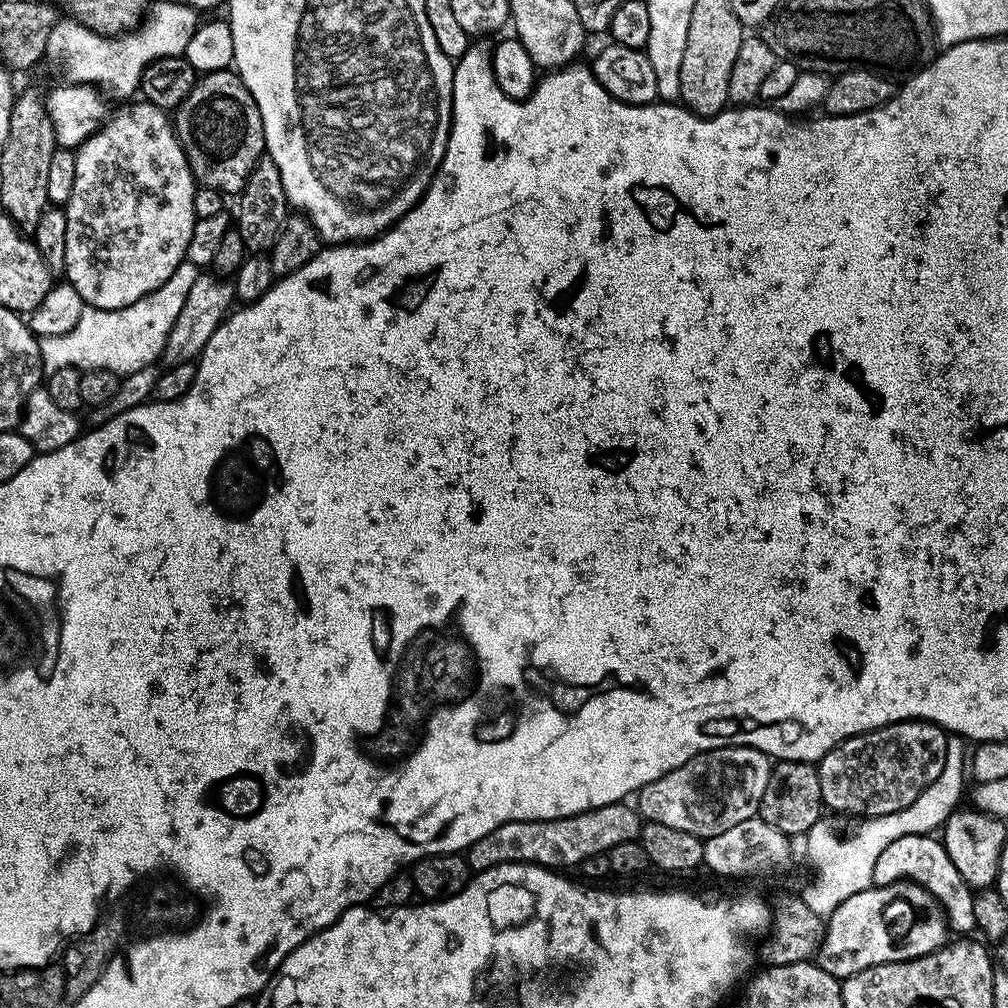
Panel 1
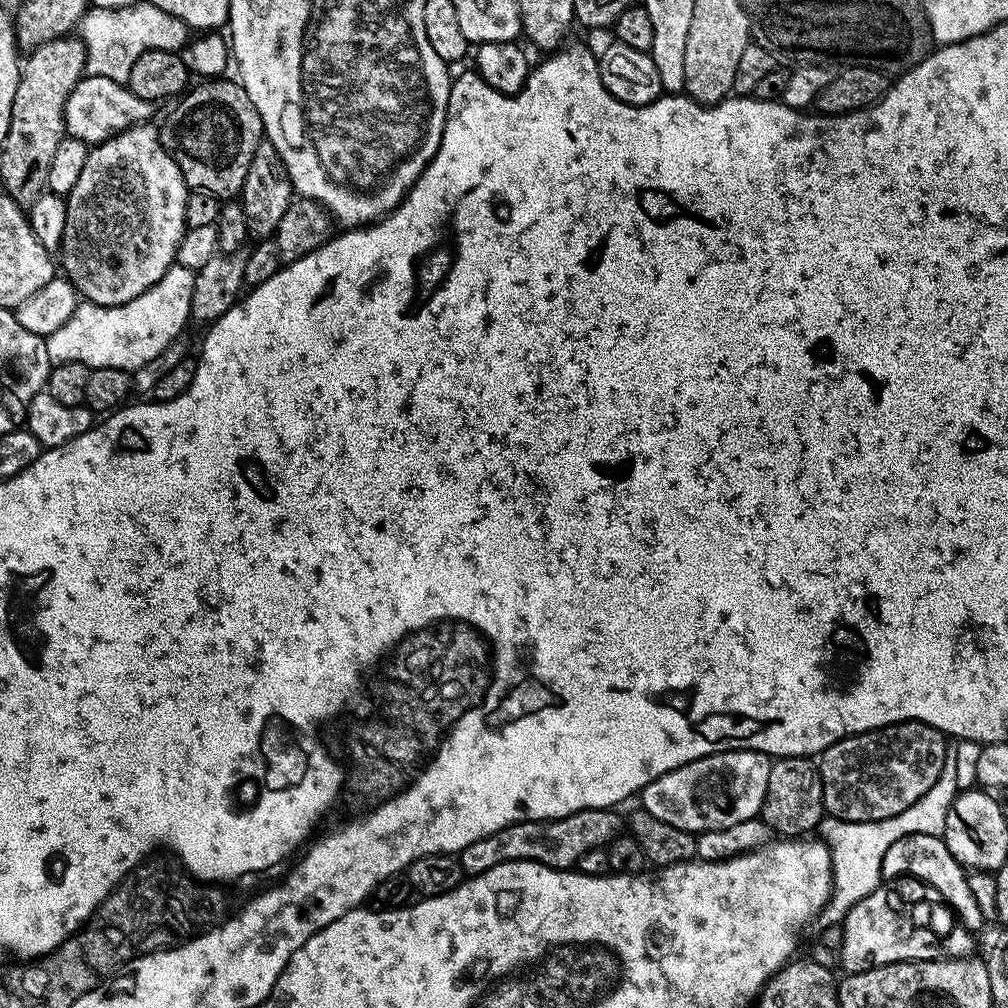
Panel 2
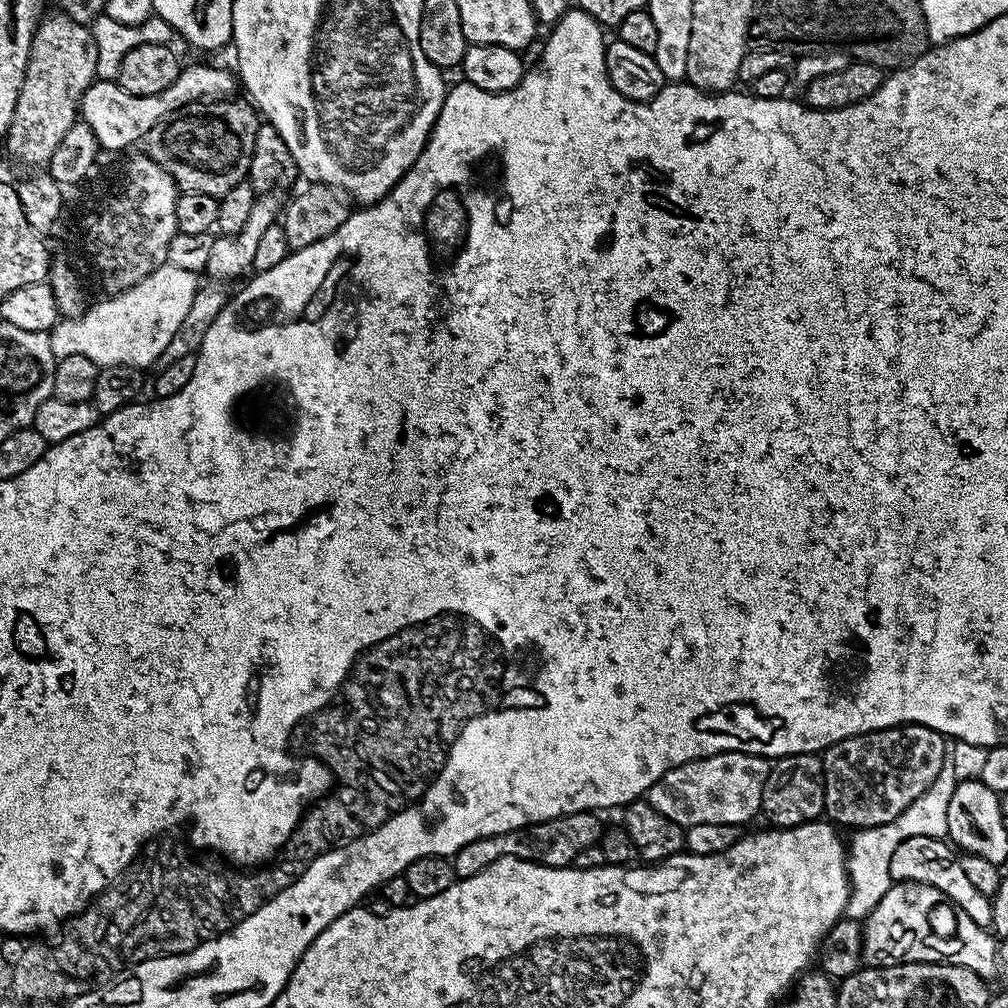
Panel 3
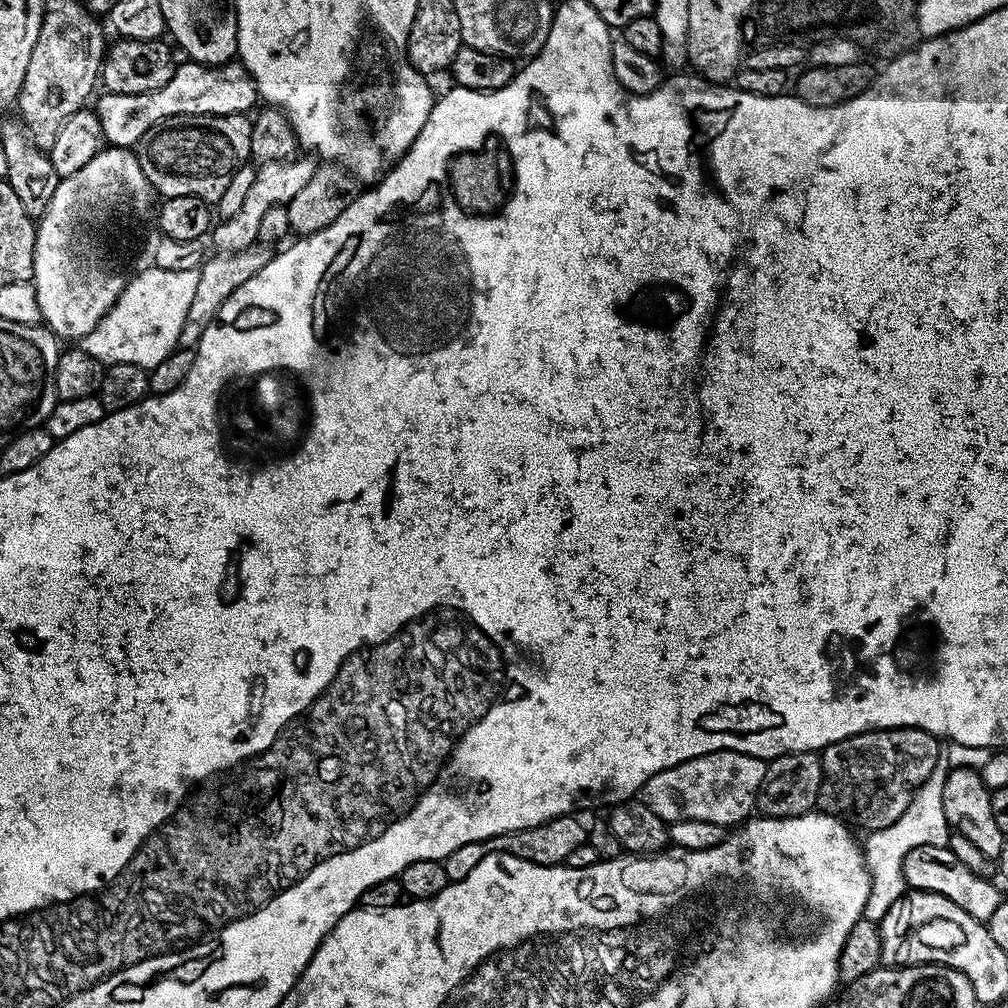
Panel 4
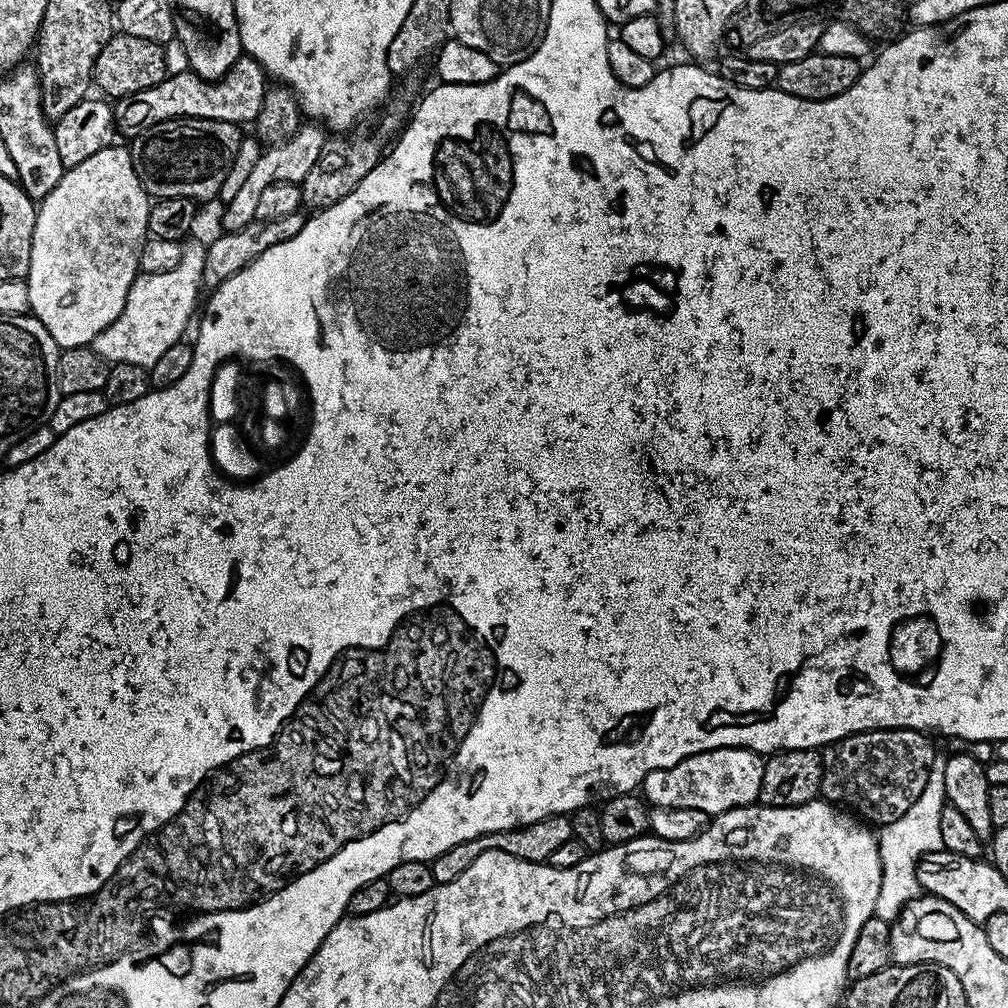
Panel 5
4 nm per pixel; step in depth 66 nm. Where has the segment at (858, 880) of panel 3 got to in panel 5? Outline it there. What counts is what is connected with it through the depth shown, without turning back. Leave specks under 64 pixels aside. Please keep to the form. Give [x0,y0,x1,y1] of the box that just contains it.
[875,758,946,922]

